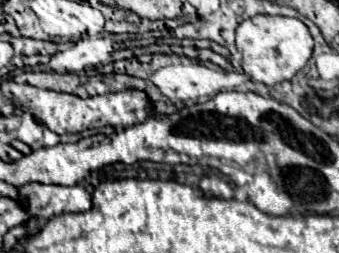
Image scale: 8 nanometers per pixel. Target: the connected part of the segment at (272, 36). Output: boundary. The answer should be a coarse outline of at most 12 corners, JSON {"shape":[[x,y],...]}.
{"shape":[[298,18],[236,30],[242,68],[266,86],[298,74],[314,40]]}

